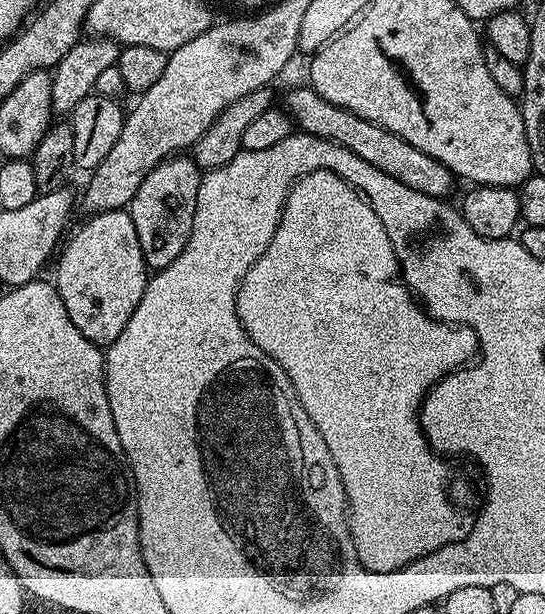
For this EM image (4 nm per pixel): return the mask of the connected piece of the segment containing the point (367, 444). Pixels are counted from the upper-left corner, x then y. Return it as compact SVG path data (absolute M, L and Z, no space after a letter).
M315 170L304 177L296 179L296 183L292 185L292 190L288 194L288 198L284 202L284 211L280 217L278 228L274 232L274 236L270 240L270 244L266 248L266 252L262 252L262 256L258 256L255 264L246 272L246 276L240 281L240 287L236 293L236 311L240 317L240 322L244 326L244 331L250 336L250 340L254 340L254 344L258 344L258 348L262 348L262 352L266 352L266 356L270 356L282 368L282 372L286 372L286 376L290 380L290 384L296 390L296 398L300 401L300 406L305 414L310 416L310 420L314 424L314 428L318 428L318 432L322 432L322 440L326 440L326 448L330 448L330 456L334 456L334 464L338 468L338 476L344 485L344 497L348 504L348 530L352 534L352 543L354 544L354 552L358 556L358 560L362 565L374 572L394 572L400 570L404 566L409 566L414 560L424 558L428 554L433 554L435 550L442 550L452 545L453 542L461 542L469 532L474 528L478 517L478 502L472 499L472 490L468 487L468 482L451 466L451 461L445 460L441 455L429 446L423 430L420 428L420 406L424 403L424 397L428 395L436 383L440 382L447 374L453 374L455 370L461 369L473 361L478 354L478 343L476 333L469 326L463 324L453 324L448 320L441 320L432 317L423 305L414 297L411 290L404 285L403 281L395 280L392 282L392 277L395 279L398 274L398 263L396 261L396 253L390 244L390 236L386 232L386 228L382 228L382 220L378 220L378 212L374 212L374 208L370 208L368 201L356 191L353 186L346 180L342 180L342 176L338 176L329 170Z

